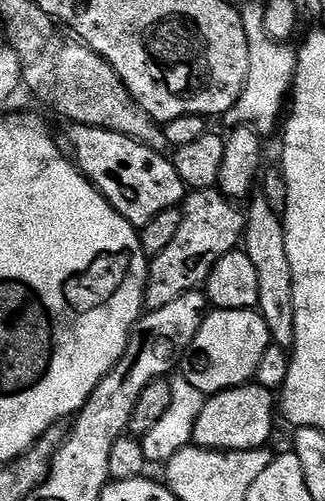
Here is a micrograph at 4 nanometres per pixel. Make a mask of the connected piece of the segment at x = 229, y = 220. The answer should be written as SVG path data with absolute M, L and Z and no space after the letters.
M217 187L189 191L180 204L183 225L163 253L149 259L149 276L145 286L145 307L149 311L171 305L183 293L198 290L209 279L211 269L227 253L238 250L245 237L245 211L228 199Z

